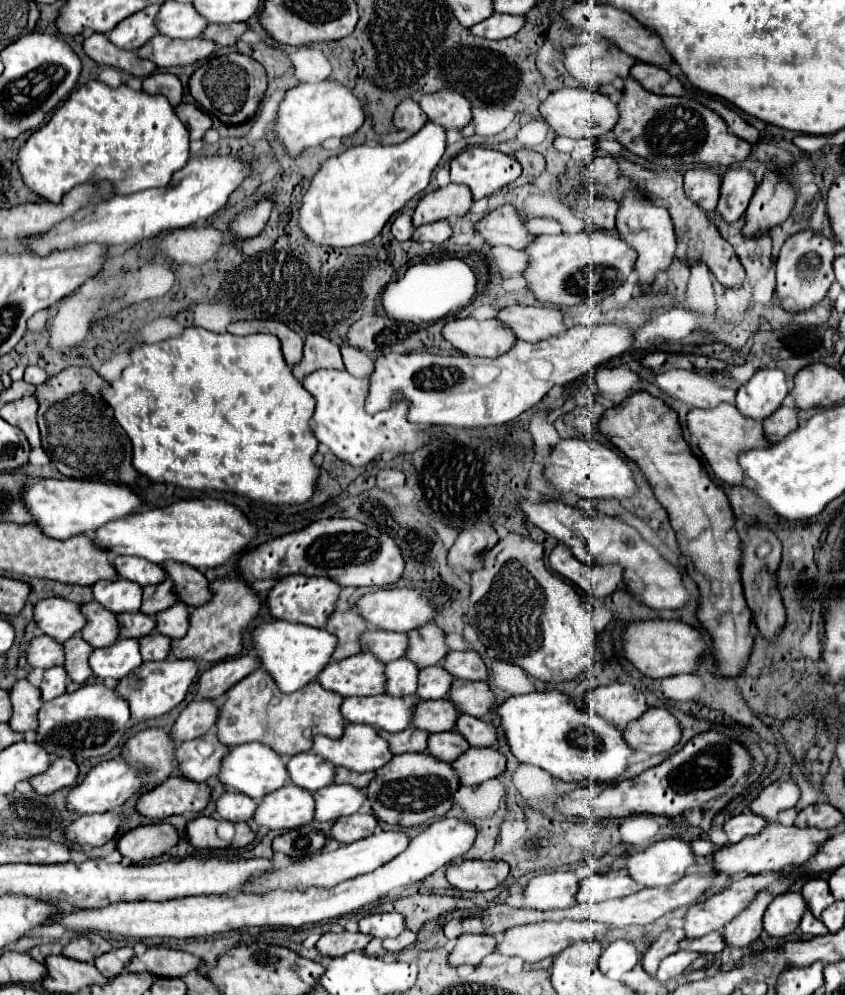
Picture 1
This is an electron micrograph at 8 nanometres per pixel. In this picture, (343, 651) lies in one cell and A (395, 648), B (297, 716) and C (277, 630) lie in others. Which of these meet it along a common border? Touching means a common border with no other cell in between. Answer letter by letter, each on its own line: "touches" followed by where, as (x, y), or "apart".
A: touches (361, 640)
B: apart
C: touches (336, 638)

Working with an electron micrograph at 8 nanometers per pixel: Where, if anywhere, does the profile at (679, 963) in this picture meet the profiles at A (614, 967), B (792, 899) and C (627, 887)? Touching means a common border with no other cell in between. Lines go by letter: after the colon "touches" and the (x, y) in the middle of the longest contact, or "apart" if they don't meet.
A: apart
B: apart
C: apart

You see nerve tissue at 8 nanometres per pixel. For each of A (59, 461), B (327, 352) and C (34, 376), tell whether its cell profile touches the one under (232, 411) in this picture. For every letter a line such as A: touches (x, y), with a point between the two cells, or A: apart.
A: touches (121, 427)
B: touches (294, 376)
C: apart

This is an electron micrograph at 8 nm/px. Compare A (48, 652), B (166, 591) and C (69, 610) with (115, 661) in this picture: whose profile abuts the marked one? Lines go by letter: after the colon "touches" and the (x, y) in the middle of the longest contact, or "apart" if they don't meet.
A: apart
B: apart
C: apart

